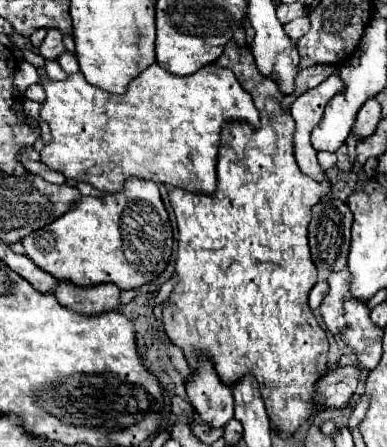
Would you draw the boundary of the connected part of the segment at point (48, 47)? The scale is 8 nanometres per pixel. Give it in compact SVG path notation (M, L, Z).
M50 30L42 42L42 46L38 48L40 56L44 56L46 60L58 60L60 54L66 52L64 42L62 42L62 34L58 30Z

